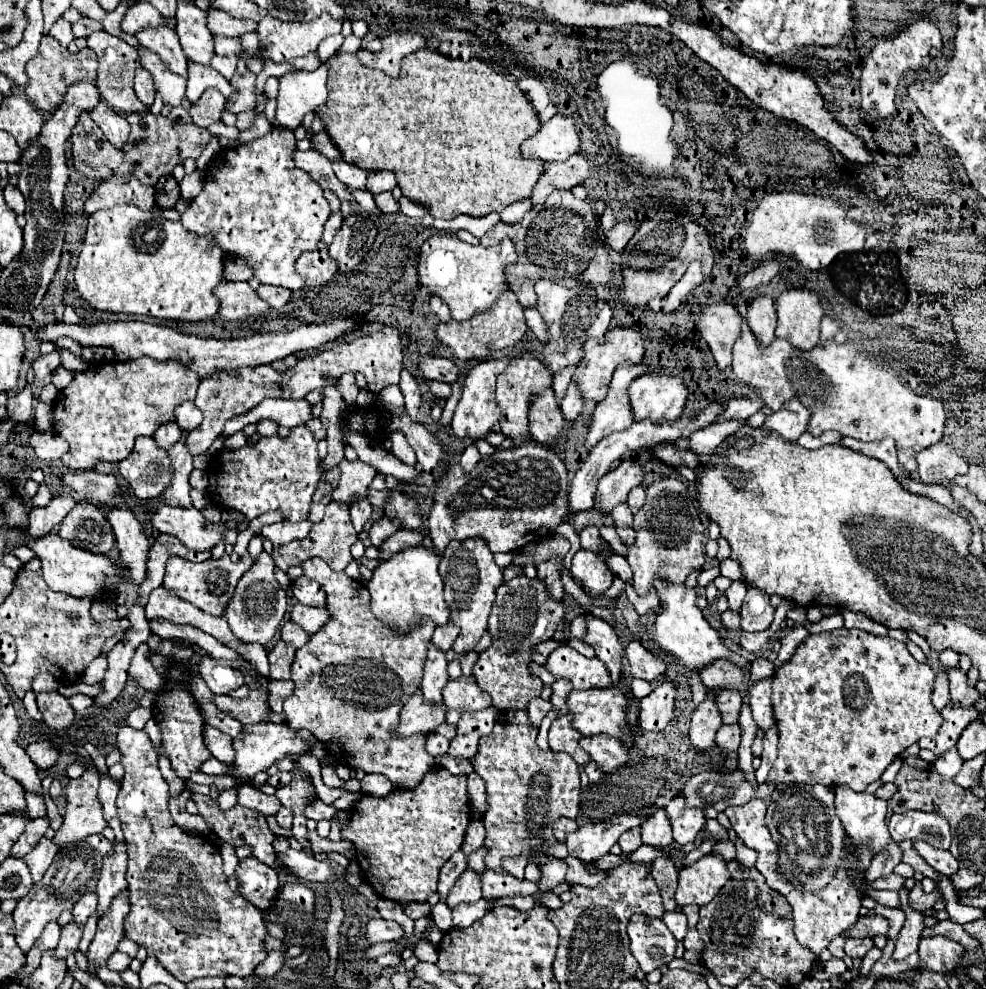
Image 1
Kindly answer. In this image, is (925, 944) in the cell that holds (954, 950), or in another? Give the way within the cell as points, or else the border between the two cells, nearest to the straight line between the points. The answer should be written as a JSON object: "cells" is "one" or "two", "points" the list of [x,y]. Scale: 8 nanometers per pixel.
{"cells":"one","points":[[939,946]]}

